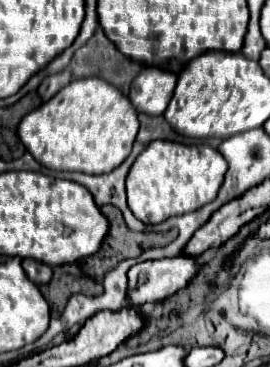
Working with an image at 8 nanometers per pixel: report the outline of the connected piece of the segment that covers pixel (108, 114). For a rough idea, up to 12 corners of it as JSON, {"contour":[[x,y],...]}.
{"contour":[[71,81],[25,115],[45,167],[103,175],[127,159],[137,111],[111,83]]}

